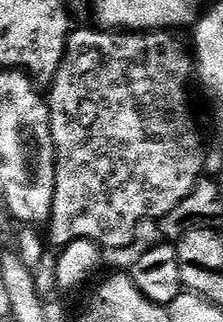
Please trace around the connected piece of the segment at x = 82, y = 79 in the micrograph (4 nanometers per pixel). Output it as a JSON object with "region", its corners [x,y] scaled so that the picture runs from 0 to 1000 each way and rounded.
{"region":[[[426,90],[430,96],[327,93],[305,115],[305,137],[278,177],[278,202],[242,239],[233,267],[206,295],[215,360],[233,379],[233,435],[251,453],[251,571],[242,575],[242,624],[233,674],[215,708],[260,724],[265,758],[287,764],[336,745],[386,742],[439,767],[484,773],[556,773],[601,748],[619,699],[655,683],[709,686],[798,624],[816,624],[870,587],[870,575],[919,540],[924,466],[897,435],[897,407],[879,398],[879,370],[861,360],[861,258],[870,270],[870,183],[843,158],[785,121],[785,106],[744,96],[561,96],[552,90]]]}

